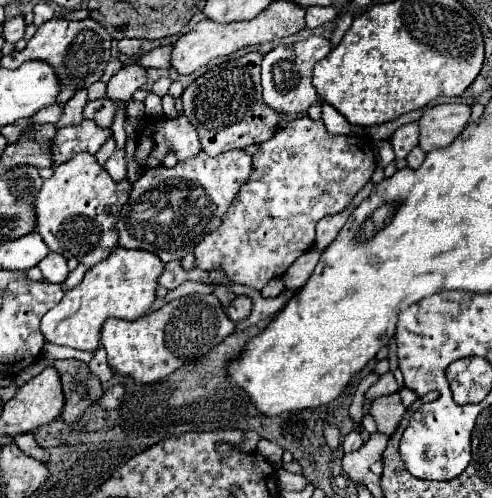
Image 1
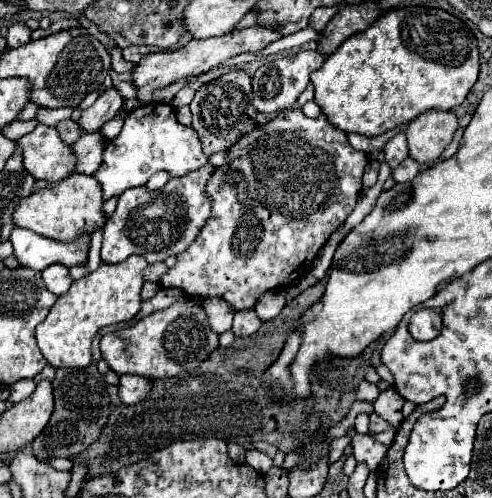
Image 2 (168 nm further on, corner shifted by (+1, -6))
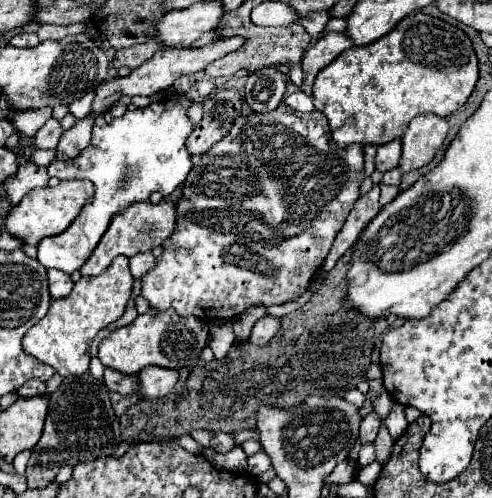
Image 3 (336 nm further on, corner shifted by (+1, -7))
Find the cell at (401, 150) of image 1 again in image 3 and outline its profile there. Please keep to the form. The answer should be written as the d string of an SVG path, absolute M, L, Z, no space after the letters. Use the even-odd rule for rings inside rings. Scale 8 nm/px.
M394 139L382 147L378 147L378 153L376 153L376 169L378 171L390 171L394 167L398 167L400 163L400 155L402 153L402 141L400 139Z

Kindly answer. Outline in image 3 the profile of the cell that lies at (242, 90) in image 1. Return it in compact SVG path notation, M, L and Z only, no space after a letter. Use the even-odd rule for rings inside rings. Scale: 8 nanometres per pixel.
M220 89L214 91L208 99L202 101L204 117L194 127L192 135L186 141L186 147L192 155L202 155L214 147L222 137L228 135L234 119L242 115L242 95L238 89Z

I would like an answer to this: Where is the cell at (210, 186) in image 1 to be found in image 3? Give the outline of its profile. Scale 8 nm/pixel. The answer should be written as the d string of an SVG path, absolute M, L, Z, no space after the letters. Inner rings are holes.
M142 201L142 203L132 203L130 207L126 207L126 211L120 211L118 215L114 215L108 231L104 233L104 237L100 239L100 243L96 245L94 253L90 255L90 259L84 265L84 275L100 275L102 271L106 271L112 261L118 255L138 255L138 253L146 253L152 251L154 247L160 247L166 237L170 237L174 233L176 227L176 201L160 201L160 203L150 203L150 201Z

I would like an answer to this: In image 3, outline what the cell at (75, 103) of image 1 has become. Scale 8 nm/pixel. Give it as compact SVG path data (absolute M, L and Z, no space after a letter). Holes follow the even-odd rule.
M44 107L40 111L16 111L12 115L12 123L16 125L16 129L28 137L34 137L38 133L38 129L52 117L52 109Z

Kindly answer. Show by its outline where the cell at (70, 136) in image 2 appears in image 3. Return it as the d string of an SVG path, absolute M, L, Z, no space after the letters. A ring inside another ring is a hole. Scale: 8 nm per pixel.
M50 119L38 133L36 133L36 139L34 139L34 145L38 149L56 149L58 147L58 141L62 137L64 129L60 127L58 119Z

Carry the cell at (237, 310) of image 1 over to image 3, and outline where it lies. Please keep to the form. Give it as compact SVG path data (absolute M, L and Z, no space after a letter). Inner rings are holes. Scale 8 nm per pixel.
M266 315L266 317L262 317L262 319L258 319L256 323L254 323L254 327L252 327L252 331L250 331L250 343L254 343L254 345L262 345L262 343L268 343L274 335L276 335L276 331L280 329L280 319L276 319L276 317L270 317L270 315Z

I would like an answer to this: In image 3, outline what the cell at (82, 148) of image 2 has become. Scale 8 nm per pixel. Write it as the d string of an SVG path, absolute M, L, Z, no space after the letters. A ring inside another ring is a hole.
M36 149L32 155L30 155L30 159L34 161L34 163L38 163L38 165L50 165L50 163L54 163L54 161L58 161L58 153L54 151L54 149L50 149L50 151L42 151L42 149Z

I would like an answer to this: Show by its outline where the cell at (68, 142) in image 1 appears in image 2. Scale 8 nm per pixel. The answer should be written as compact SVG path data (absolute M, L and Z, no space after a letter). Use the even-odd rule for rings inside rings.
M38 124L30 134L18 140L18 146L24 148L24 170L32 174L34 180L52 184L64 180L74 168L70 146L64 144L50 126Z

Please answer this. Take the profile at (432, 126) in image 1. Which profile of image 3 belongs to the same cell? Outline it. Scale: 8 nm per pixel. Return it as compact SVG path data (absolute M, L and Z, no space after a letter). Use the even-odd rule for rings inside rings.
M434 113L418 115L410 121L404 137L402 137L402 159L400 169L404 173L412 169L420 169L428 165L438 149L444 145L448 133L448 121Z

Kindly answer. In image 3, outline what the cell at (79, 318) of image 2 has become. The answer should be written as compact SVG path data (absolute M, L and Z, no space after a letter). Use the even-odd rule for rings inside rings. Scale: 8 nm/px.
M124 255L114 259L112 267L108 267L102 275L80 277L80 281L74 283L72 293L68 297L54 299L42 321L28 329L22 341L24 351L28 351L28 355L36 357L38 361L54 367L62 377L76 377L86 373L90 367L92 339L100 329L108 327L124 315L126 305L132 297L132 283L134 277L130 275L128 257Z

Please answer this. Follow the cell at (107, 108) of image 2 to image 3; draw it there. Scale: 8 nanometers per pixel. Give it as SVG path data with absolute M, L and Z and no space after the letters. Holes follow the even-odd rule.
M86 115L84 119L76 121L76 125L72 129L68 129L60 143L58 143L58 155L60 159L66 159L66 157L78 157L88 145L90 145L90 139L92 139L92 127L94 127L94 117L92 115Z

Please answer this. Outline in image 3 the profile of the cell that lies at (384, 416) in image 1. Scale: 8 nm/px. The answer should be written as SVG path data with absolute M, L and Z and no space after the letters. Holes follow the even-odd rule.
M382 425L382 427L380 427L380 431L378 431L378 437L376 437L376 441L374 441L374 449L376 449L376 461L378 461L380 465L384 465L384 463L388 461L390 451L392 451L392 445L394 445L394 439L390 437L388 429Z

